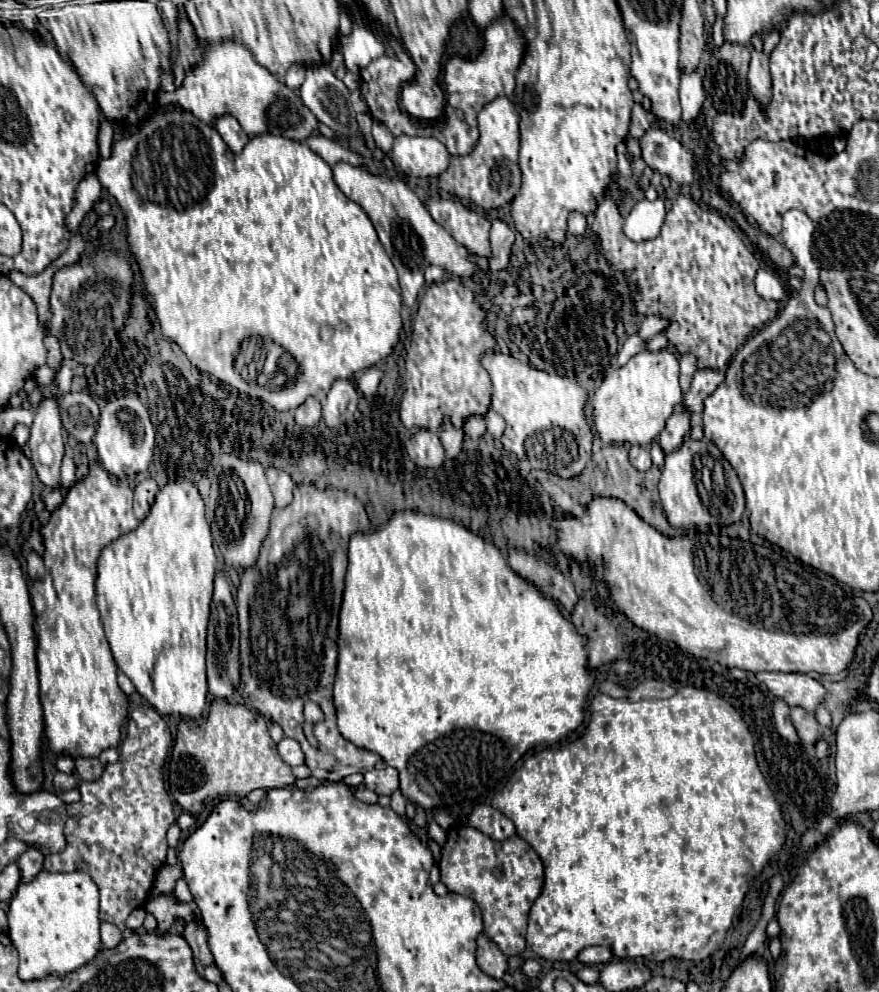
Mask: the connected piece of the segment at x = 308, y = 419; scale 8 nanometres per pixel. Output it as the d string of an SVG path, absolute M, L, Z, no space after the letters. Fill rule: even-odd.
M309 397L295 411L295 421L299 425L303 425L303 427L313 427L313 425L319 423L319 419L321 419L321 403L317 399L313 399L313 397Z

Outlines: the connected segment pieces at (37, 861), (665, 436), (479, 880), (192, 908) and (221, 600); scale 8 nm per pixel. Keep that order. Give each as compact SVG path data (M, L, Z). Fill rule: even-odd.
M29 847L27 851L23 851L19 855L17 865L21 869L23 881L29 881L29 879L33 879L43 869L43 853L37 847Z
M679 407L679 409L667 419L667 425L665 425L665 429L661 431L661 435L659 435L659 445L661 445L661 449L663 449L665 453L671 453L671 451L675 451L677 447L681 447L681 443L683 443L685 435L689 433L689 429L691 429L691 415L689 415L683 407Z
M473 827L449 829L439 869L447 891L471 897L479 905L485 935L499 943L507 957L525 949L527 915L543 889L543 863L527 841L519 835L505 841L493 841Z
M167 895L153 897L145 905L145 911L155 915L157 929L163 933L167 933L171 929L171 925L175 923L177 917L181 917L185 921L199 921L201 919L201 911L197 911L195 903L181 903L179 899L167 897Z
M223 573L215 575L215 595L211 603L211 617L209 617L209 631L207 631L207 683L209 693L219 699L229 699L237 693L241 685L241 671L239 671L239 619L237 619L237 605L233 601L229 583L225 581Z

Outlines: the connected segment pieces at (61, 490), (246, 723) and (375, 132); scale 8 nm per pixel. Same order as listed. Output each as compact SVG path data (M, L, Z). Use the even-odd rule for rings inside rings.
M45 397L37 407L35 407L35 419L31 425L31 439L29 439L29 449L31 449L31 463L39 475L39 479L51 487L53 491L45 497L45 505L47 511L55 511L65 495L65 487L61 487L61 479L59 479L59 467L61 467L61 459L65 453L63 447L63 431L61 431L61 419L59 419L59 403L57 397Z
M213 701L205 721L179 721L167 781L173 799L191 815L199 815L205 801L227 795L243 797L259 787L289 787L295 783L295 777L291 767L279 757L265 719L257 711L245 705Z
M374 121L372 126L372 135L376 146L385 154L389 155L391 147L393 147L393 135L385 125Z

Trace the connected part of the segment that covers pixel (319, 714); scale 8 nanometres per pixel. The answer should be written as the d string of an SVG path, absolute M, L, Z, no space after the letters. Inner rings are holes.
M305 701L303 713L305 719L303 725L304 733L307 739L309 739L309 742L315 742L315 737L313 737L313 726L323 719L323 711L321 711L321 707L319 707L315 701Z

